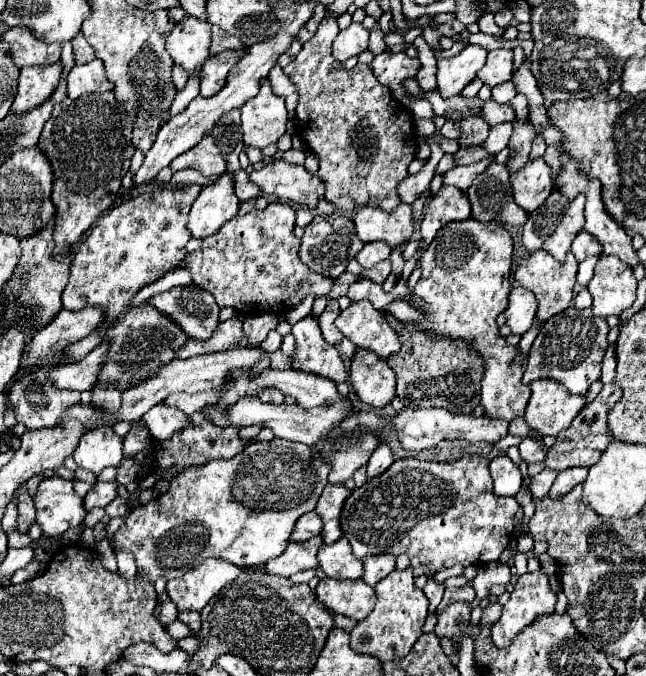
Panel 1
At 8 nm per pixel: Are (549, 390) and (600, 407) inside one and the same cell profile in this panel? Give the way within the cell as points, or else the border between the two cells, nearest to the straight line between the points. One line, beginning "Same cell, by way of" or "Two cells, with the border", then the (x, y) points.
Two cells, with the border (556, 437), (563, 430), (570, 427), (585, 405)

